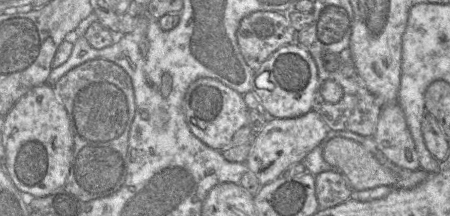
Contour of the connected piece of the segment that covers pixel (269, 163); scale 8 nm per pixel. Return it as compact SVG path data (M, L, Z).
M313 110L294 118L267 118L264 128L255 136L254 144L245 162L248 171L252 172L261 185L265 185L282 176L291 165L303 159L327 135L328 127Z

